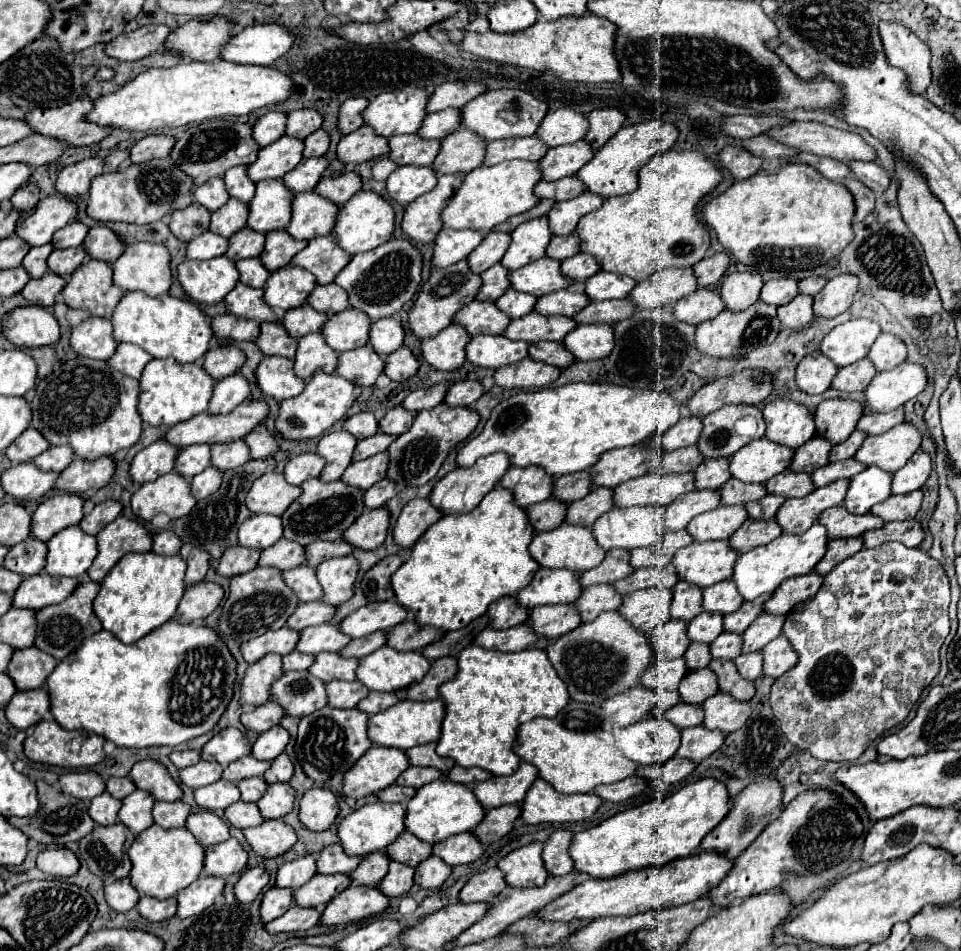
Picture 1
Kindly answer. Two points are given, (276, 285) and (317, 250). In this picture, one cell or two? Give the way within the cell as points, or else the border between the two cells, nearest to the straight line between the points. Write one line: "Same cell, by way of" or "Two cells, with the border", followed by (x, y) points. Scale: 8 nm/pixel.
Two cells, with the border (291, 264), (293, 266), (300, 266), (304, 269), (310, 270), (313, 274), (315, 274), (318, 285)

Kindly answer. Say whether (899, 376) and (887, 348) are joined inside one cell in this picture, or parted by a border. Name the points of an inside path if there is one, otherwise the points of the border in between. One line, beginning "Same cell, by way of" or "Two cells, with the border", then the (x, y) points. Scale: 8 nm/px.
Two cells, with the border (879, 372), (889, 371), (890, 369), (893, 369), (894, 367), (900, 365), (900, 363), (904, 363), (904, 361), (906, 361)

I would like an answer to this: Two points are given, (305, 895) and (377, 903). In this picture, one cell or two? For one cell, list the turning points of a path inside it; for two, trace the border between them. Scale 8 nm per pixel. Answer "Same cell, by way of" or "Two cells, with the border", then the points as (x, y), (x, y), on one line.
Two cells, with the border (320, 909), (325, 908), (336, 895), (342, 893), (344, 889), (348, 889), (353, 882)

